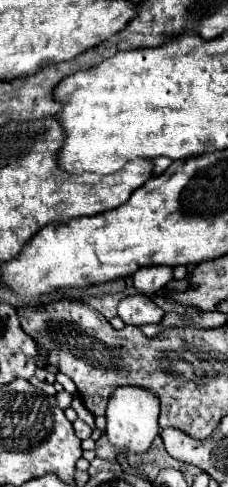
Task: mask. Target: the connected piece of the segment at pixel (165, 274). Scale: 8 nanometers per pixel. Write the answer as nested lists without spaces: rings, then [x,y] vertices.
[[[155,265],[155,267],[143,267],[137,273],[133,273],[133,283],[139,291],[151,295],[159,293],[169,281],[173,279],[173,269],[165,265]]]

